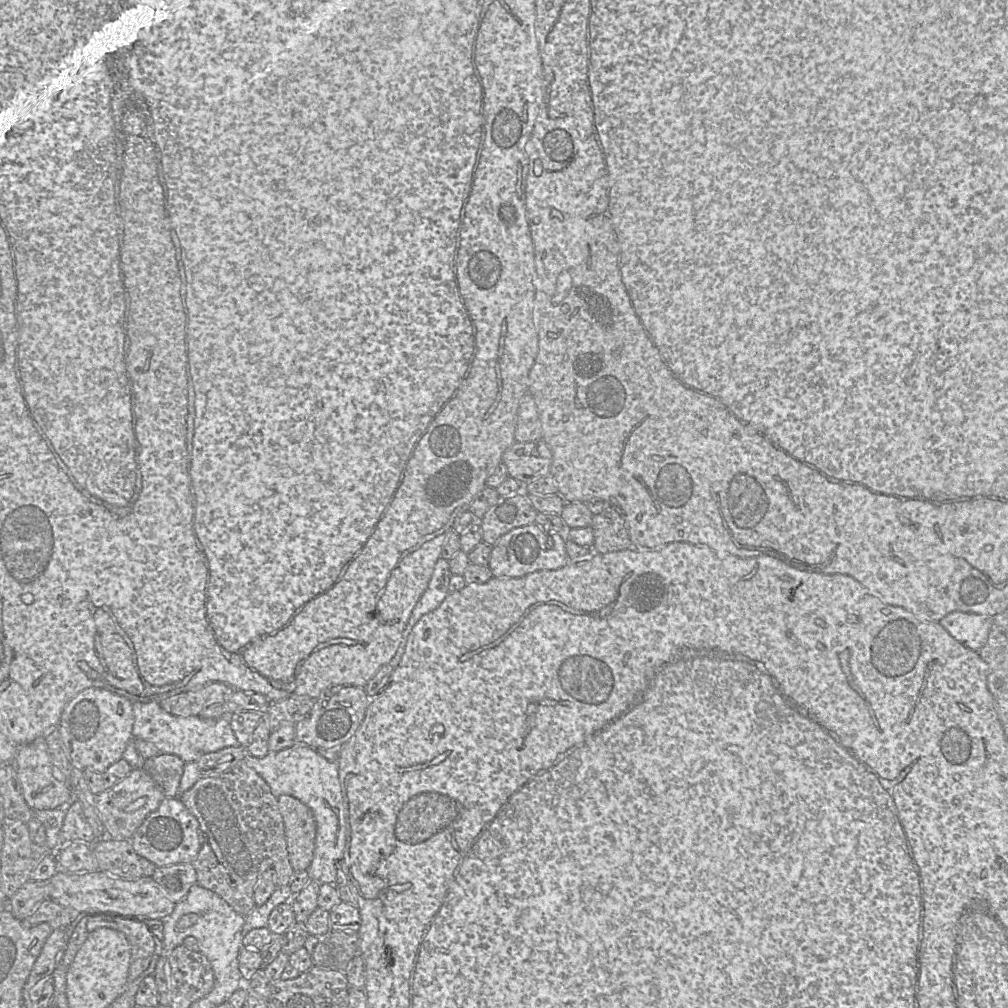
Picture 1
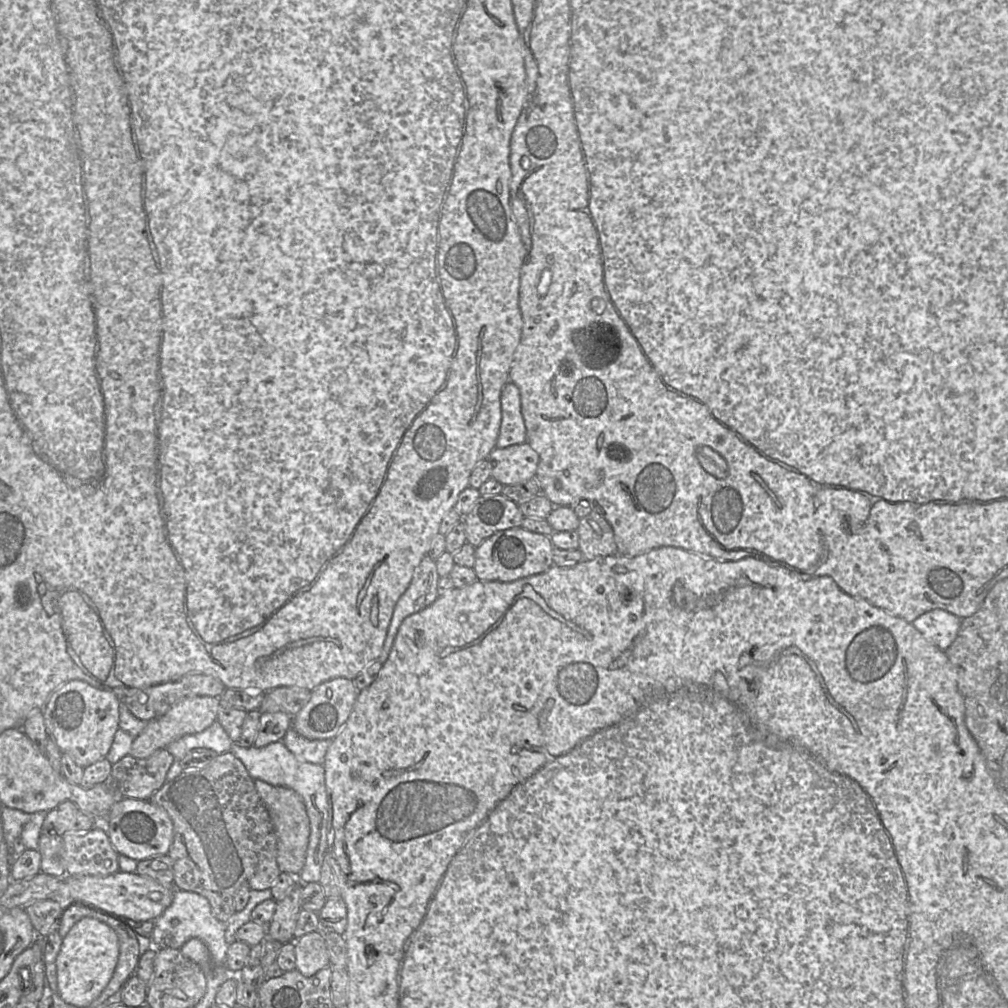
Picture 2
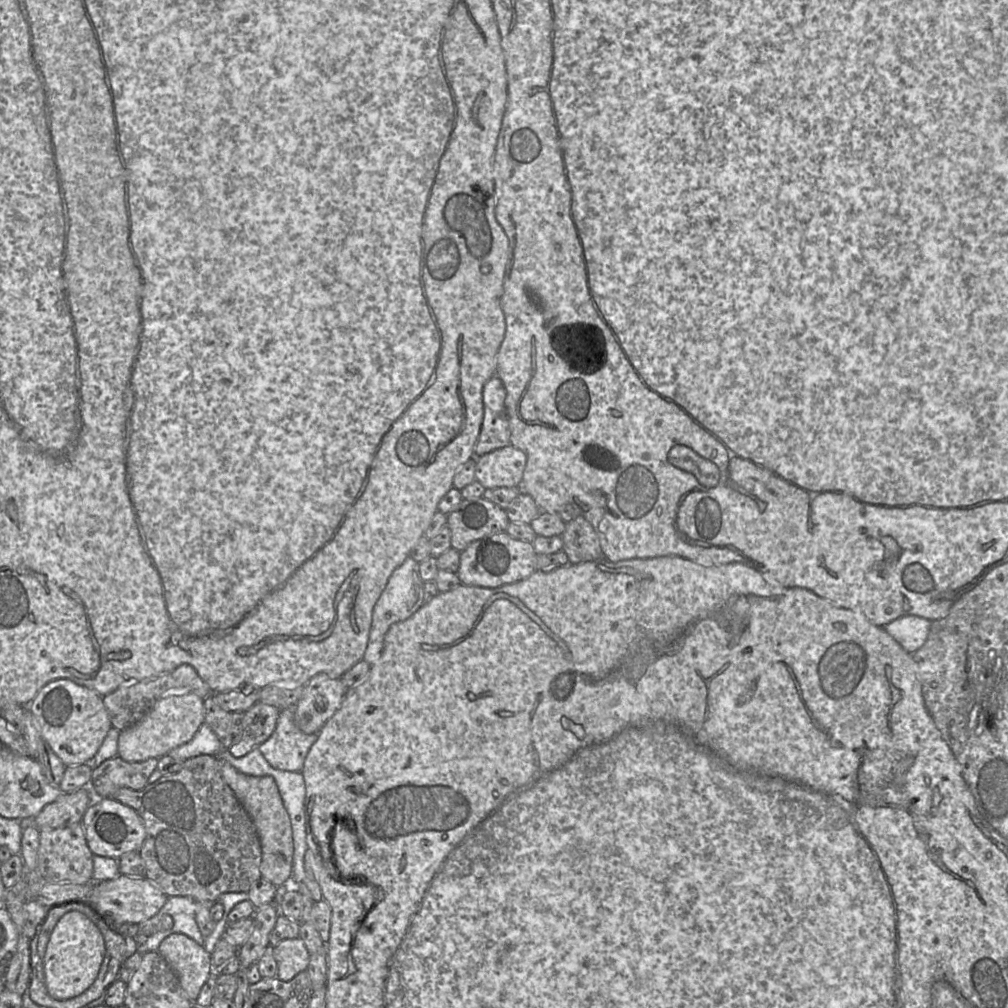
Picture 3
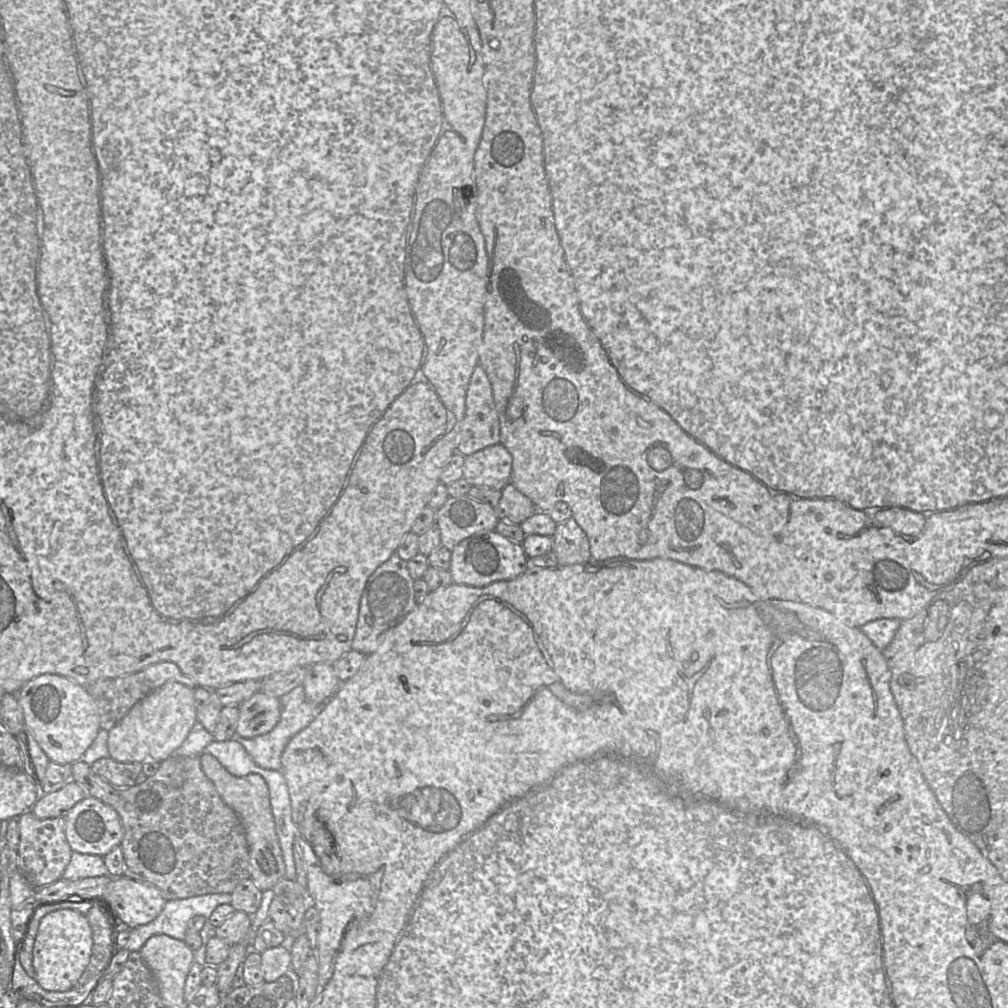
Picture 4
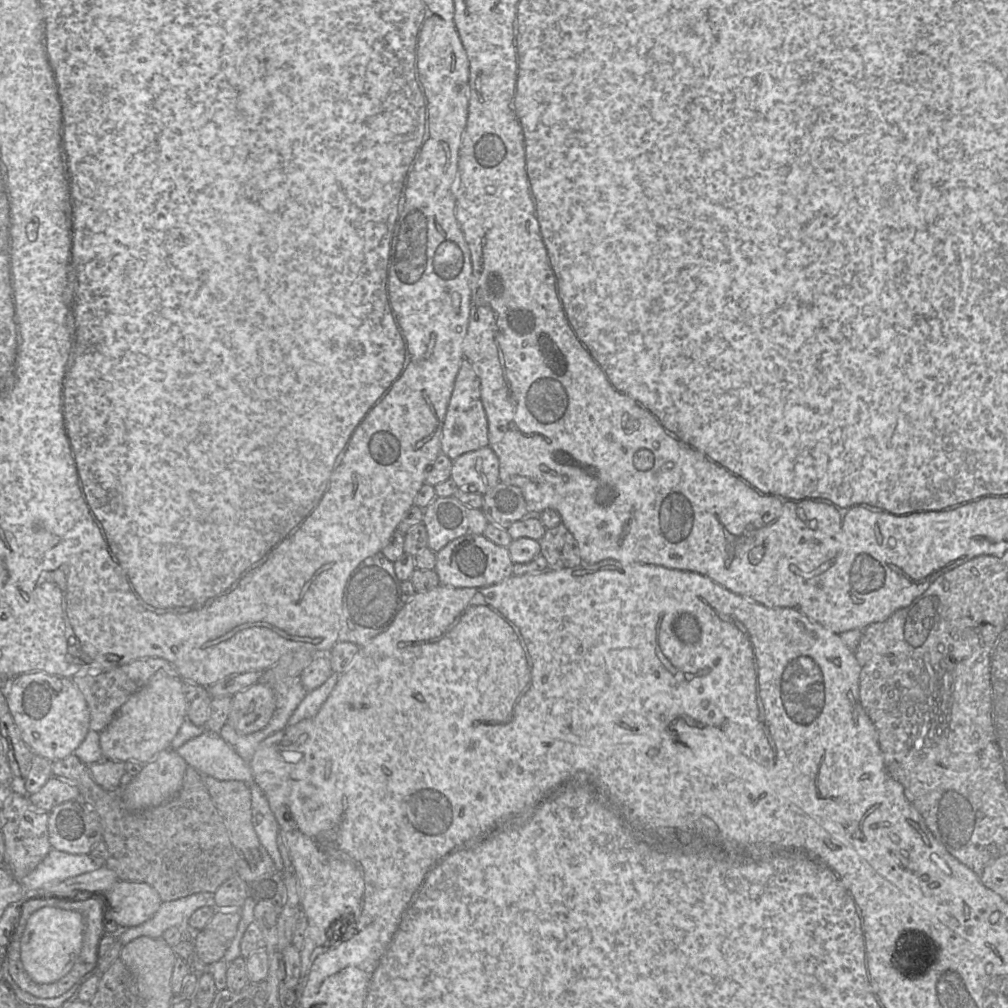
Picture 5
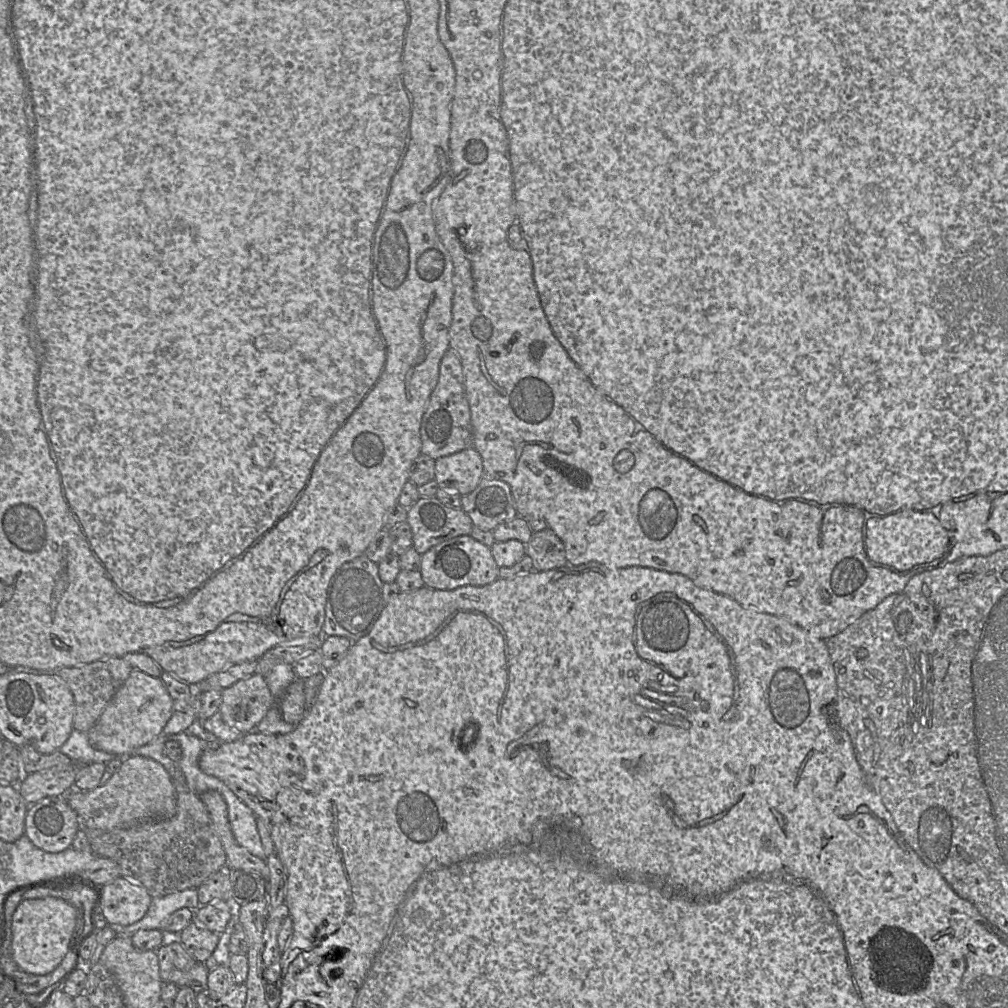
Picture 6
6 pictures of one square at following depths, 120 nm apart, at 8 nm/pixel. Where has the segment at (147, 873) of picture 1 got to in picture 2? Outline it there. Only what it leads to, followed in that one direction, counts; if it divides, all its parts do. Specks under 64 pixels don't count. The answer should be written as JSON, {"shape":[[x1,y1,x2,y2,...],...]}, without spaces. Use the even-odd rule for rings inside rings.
{"shape":[[103,828,63,837,66,876,108,876,119,872,119,854]]}

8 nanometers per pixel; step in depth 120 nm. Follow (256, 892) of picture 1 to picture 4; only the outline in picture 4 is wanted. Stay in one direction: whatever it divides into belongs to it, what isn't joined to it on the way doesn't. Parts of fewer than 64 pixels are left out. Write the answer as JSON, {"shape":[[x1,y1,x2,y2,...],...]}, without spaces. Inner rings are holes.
{"shape":[[170,756,154,775,129,788,113,786,82,760,71,764,71,772,72,780,87,790,90,797,113,807,119,814,124,829,119,846,125,862,123,877,155,886,167,901,213,893,231,894,241,881,249,878,249,848,243,823,205,775,200,756]]}

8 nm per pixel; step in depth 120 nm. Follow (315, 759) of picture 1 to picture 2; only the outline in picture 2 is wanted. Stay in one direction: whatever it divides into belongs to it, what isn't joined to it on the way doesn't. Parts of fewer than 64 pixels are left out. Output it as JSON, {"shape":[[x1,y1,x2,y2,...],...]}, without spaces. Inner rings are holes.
{"shape":[[282,741,271,743,263,748,243,748,233,744,230,753,242,762,253,780,260,780,273,786,289,788,301,797,309,818,311,831,305,863,300,874,297,876,297,880,300,884,318,883,321,877,324,858,331,851,334,842,331,807,322,765,299,761]]}

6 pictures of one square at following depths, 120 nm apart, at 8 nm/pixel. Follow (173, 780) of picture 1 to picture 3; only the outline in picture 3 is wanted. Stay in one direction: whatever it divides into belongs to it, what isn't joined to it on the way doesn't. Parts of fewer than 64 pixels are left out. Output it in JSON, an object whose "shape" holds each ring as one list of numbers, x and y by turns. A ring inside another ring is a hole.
{"shape":[[116,756,93,768,92,786,103,798,112,798,121,789,141,790,149,784,150,776,156,770,158,758,141,762,126,762]]}

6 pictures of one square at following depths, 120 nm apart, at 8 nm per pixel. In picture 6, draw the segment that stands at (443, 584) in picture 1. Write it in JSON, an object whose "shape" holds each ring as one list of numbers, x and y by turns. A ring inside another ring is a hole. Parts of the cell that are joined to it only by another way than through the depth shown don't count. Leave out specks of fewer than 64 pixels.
{"shape":[[365,555,343,564,330,583,321,635,343,636,353,643,368,634,386,604,382,595,383,583,378,564]]}

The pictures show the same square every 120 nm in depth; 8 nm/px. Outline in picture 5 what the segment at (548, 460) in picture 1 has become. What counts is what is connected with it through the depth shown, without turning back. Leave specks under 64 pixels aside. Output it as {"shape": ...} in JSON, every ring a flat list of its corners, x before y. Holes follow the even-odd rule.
{"shape":[[489,445,466,452,452,460,450,479,459,490,483,495,500,482,499,459]]}

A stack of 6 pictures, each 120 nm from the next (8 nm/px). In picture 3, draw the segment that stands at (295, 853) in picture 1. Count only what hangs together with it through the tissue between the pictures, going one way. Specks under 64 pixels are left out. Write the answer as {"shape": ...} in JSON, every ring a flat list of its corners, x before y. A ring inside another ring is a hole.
{"shape":[[223,759,220,761,223,779,249,814,257,829,262,848,261,877,276,887,288,885,293,873,293,832,289,814,275,780,271,776,244,774,235,769,228,761]]}

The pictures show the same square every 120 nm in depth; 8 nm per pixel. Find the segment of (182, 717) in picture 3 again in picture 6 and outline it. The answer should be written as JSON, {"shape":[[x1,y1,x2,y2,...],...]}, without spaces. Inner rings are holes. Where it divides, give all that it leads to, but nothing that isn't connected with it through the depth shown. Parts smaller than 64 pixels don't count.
{"shape":[[133,671,87,735,95,748,116,757,125,757,161,735,172,714,173,702,161,679,141,671]]}

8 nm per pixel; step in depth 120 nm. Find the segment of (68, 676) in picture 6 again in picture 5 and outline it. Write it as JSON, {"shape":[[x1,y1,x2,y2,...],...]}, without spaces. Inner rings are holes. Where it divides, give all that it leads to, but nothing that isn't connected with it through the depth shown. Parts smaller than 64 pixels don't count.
{"shape":[[147,658,96,673,78,674,70,679,83,694,90,713,89,728,102,732,128,698,142,688,156,673,180,678,177,670,163,658]]}

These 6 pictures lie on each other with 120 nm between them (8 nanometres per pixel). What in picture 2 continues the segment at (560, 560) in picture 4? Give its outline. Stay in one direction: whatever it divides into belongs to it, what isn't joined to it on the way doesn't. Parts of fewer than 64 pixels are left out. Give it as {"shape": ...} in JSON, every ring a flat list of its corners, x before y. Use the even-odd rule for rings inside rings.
{"shape":[[594,511,581,518,576,531,583,560,617,554,613,529,601,512]]}

